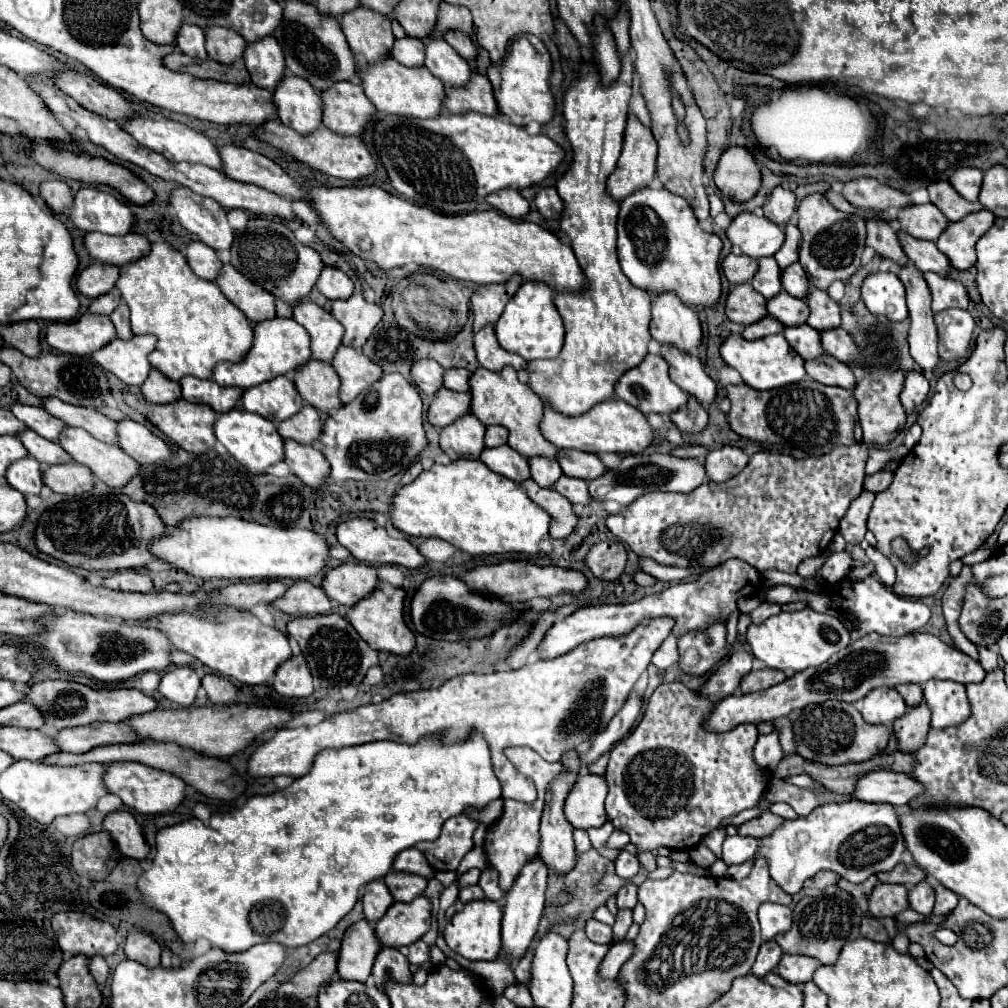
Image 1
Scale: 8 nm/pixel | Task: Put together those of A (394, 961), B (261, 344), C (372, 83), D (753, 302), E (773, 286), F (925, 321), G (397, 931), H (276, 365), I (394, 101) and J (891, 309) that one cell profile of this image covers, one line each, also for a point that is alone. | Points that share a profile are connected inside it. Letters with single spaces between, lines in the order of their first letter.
A
B H
C I
D
E
F
G
J

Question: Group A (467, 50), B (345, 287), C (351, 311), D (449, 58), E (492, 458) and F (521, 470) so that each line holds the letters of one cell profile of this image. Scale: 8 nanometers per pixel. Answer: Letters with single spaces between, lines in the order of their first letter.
A
B
C
D
E F

